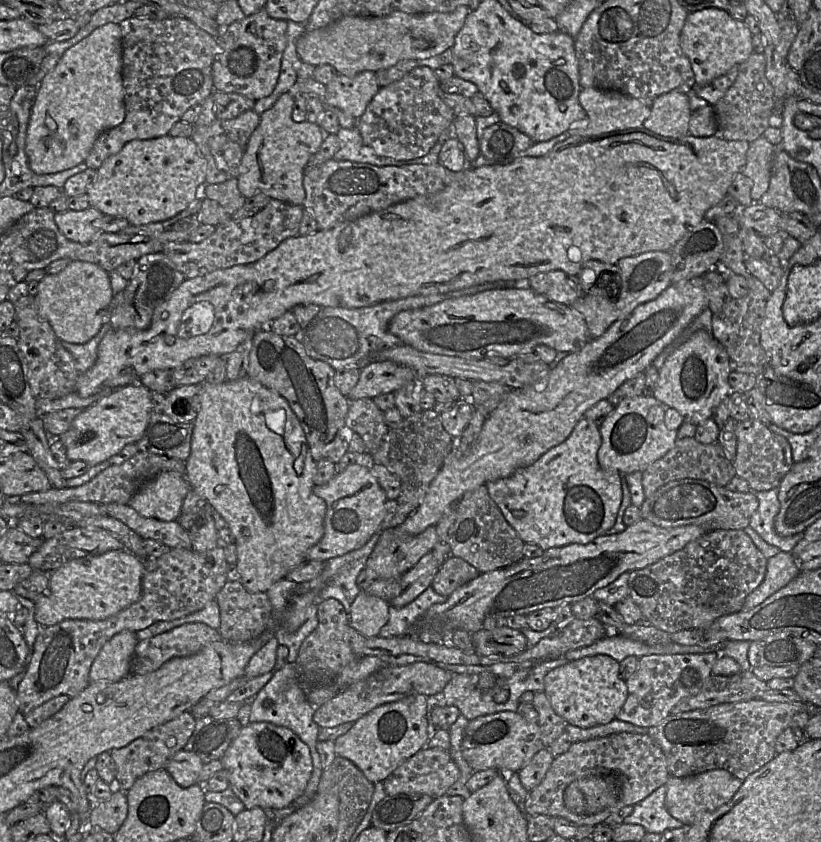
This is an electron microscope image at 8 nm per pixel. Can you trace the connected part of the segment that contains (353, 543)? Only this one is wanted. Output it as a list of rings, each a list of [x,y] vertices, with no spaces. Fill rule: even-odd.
[[[372,461],[356,462],[346,467],[343,472],[336,473],[327,484],[314,486],[313,493],[325,501],[327,510],[324,518],[323,537],[307,551],[306,560],[327,561],[360,549],[375,532],[381,530],[381,523],[387,513],[385,509],[387,498],[376,477],[371,473],[372,465],[374,465]]]

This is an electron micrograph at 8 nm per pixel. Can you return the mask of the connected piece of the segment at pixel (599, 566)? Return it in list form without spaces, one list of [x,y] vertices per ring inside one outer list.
[[[641,518],[618,534],[599,536],[588,544],[550,548],[539,557],[523,558],[509,567],[480,573],[475,579],[457,588],[444,603],[432,605],[427,611],[427,618],[437,623],[445,623],[454,630],[464,630],[472,634],[483,629],[483,622],[487,617],[527,616],[537,610],[573,604],[592,596],[596,590],[606,587],[624,572],[643,569],[682,549],[706,532],[703,527],[697,525],[663,528]]]

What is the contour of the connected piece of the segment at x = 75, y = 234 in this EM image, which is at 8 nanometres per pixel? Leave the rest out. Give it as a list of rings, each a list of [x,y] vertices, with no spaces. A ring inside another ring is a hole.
[[[94,207],[75,211],[66,210],[55,213],[55,222],[60,231],[71,241],[87,244],[101,232],[100,221],[105,216]]]

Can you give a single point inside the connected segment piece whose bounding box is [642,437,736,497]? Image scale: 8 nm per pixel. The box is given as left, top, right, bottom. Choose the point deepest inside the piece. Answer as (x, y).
(688, 458)

